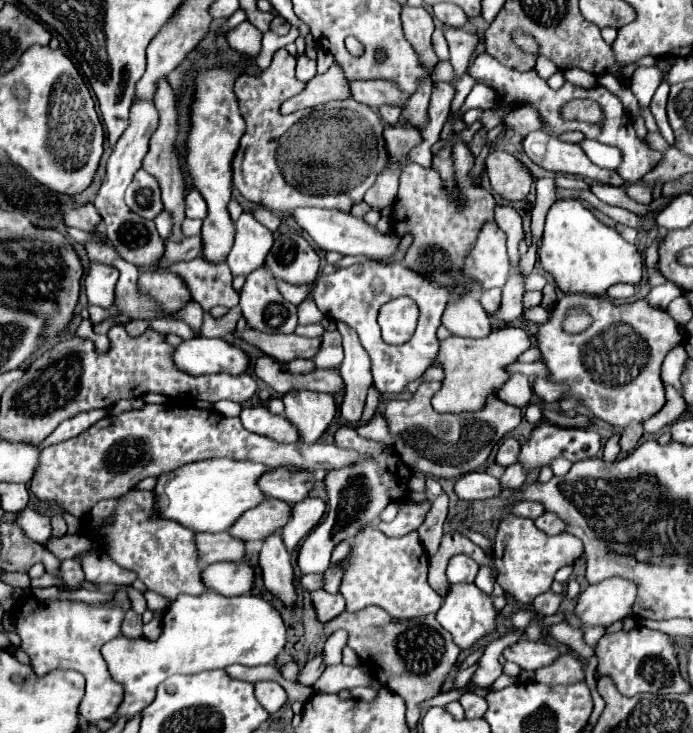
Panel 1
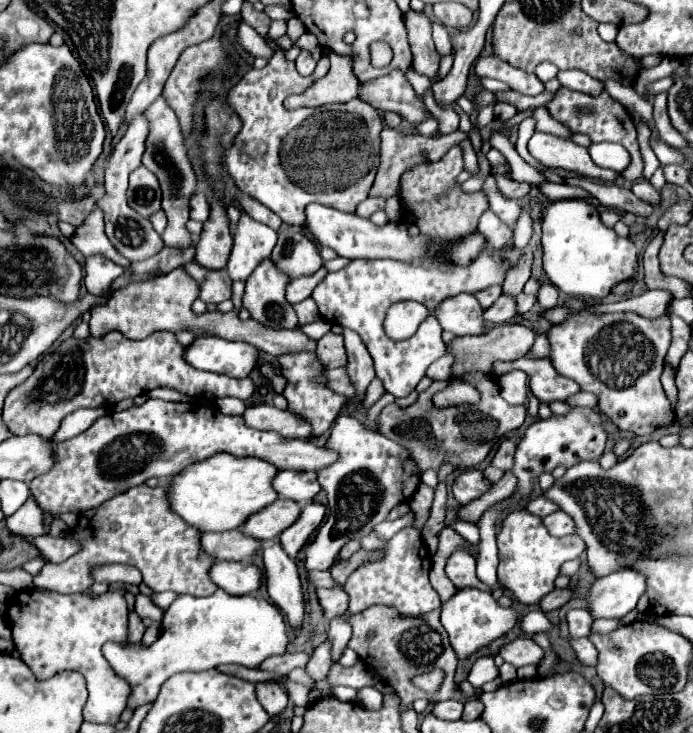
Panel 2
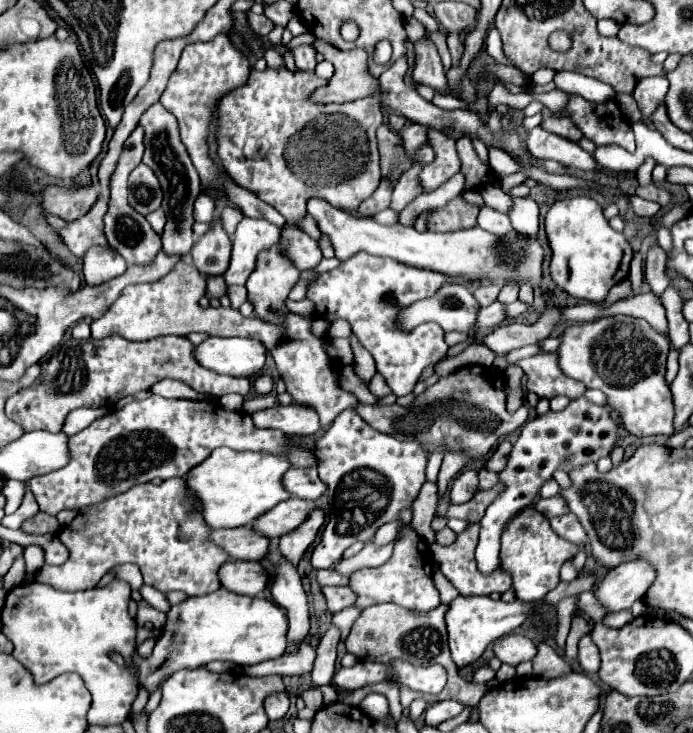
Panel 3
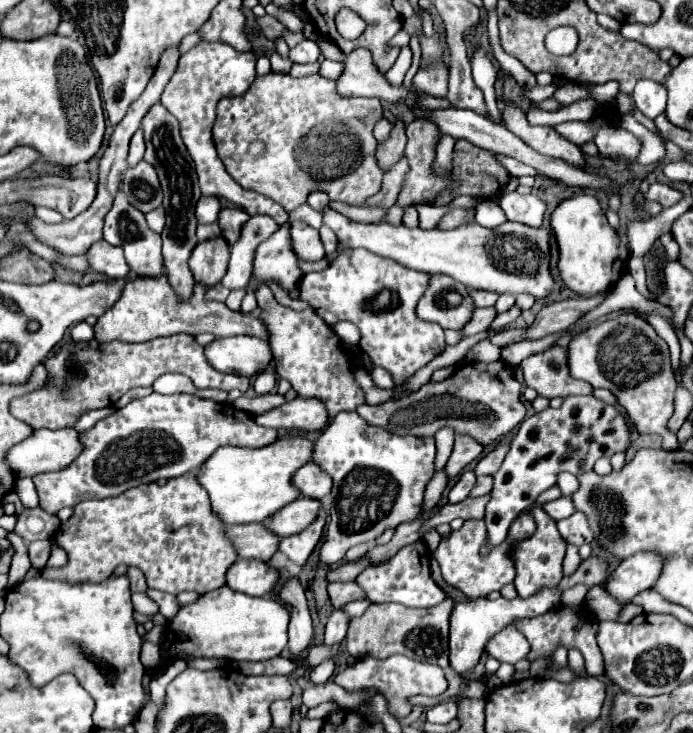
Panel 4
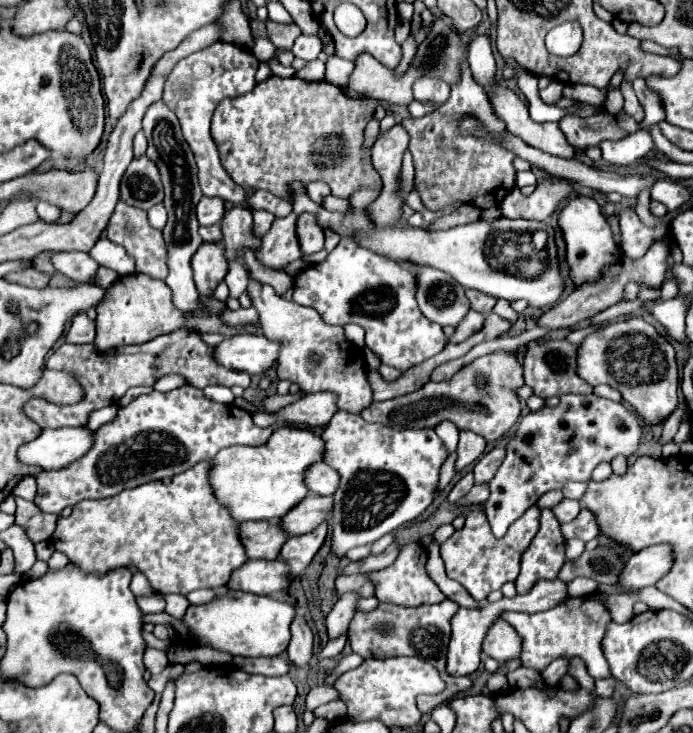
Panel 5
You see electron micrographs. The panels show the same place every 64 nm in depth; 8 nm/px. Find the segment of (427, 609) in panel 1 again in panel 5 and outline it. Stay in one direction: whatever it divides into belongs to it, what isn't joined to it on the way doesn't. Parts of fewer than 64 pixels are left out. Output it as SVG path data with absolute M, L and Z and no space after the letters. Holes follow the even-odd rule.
M414 542L414 544L406 544L398 556L398 560L378 572L372 572L370 578L376 584L376 598L380 602L392 602L392 604L400 604L400 606L422 606L422 604L436 604L442 602L446 596L440 592L440 588L436 586L436 582L428 576L426 572L426 550Z

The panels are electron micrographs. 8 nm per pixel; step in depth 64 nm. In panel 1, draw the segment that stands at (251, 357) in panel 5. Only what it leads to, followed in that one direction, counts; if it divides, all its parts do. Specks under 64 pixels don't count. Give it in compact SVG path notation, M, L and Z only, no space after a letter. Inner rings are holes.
M192 338L176 348L174 362L180 370L196 376L214 372L240 376L246 372L250 356L224 338Z

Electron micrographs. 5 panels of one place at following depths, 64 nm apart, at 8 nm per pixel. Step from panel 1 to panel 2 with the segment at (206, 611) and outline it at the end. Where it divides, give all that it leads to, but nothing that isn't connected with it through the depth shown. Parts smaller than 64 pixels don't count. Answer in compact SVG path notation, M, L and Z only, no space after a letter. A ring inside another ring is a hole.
M220 588L212 596L204 596L204 598L180 594L176 598L176 602L173 602L164 612L161 628L160 638L148 648L144 648L142 644L122 646L116 642L108 642L102 648L106 660L112 664L114 672L132 684L132 696L128 700L128 706L132 706L132 708L138 708L146 702L156 700L162 682L168 680L176 672L200 672L200 670L216 668L218 664L240 664L246 668L256 668L266 658L284 654L286 644L288 644L284 616L274 604L270 604L264 598L256 598L256 596L232 596Z

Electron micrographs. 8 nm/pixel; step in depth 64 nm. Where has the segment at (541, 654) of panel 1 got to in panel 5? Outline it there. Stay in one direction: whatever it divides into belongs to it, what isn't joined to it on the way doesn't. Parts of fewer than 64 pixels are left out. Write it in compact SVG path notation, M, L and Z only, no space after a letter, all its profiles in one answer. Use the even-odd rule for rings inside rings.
M498 620L488 628L488 636L482 642L482 652L498 662L518 658L520 656L520 636L516 636L516 630L512 630L508 622Z

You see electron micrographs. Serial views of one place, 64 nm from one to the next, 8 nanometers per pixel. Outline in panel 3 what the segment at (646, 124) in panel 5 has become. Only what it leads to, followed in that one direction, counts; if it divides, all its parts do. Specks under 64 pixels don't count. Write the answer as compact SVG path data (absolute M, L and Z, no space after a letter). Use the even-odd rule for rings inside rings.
M658 76L658 78L640 80L640 84L636 84L632 96L636 98L642 116L650 118L654 114L654 110L664 102L666 92L668 92L668 80L664 76Z

